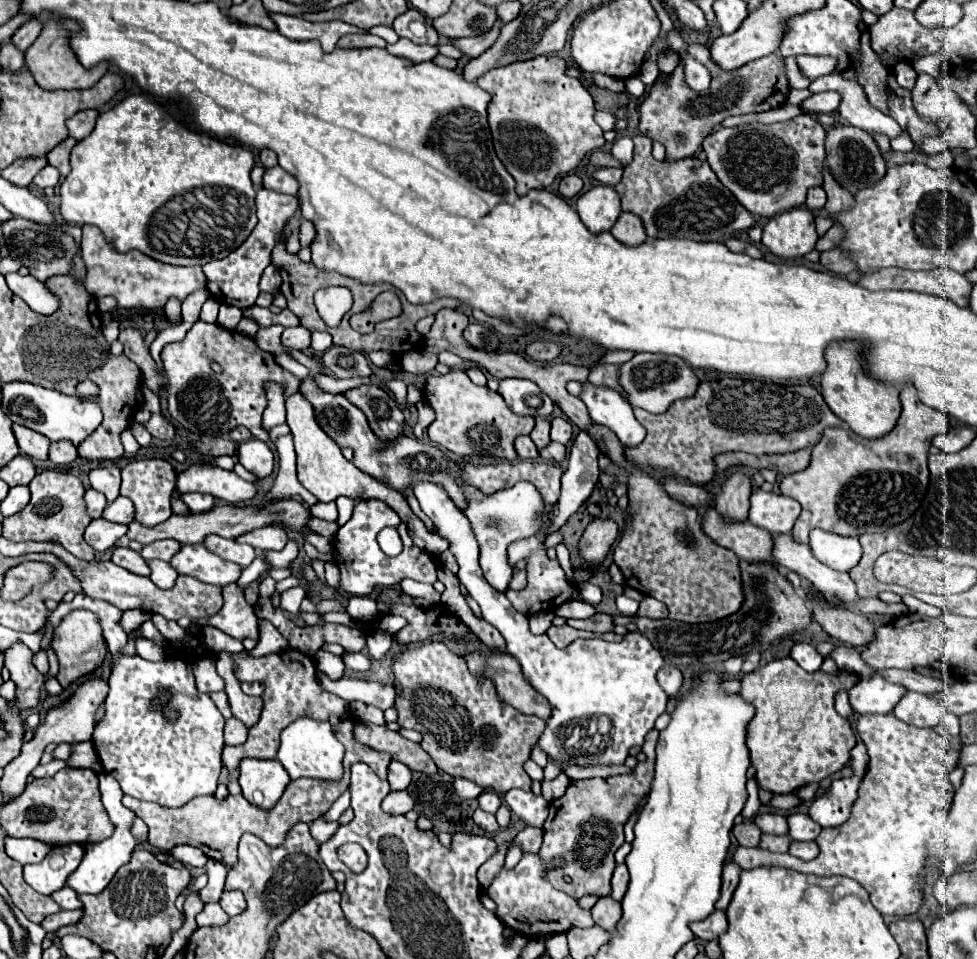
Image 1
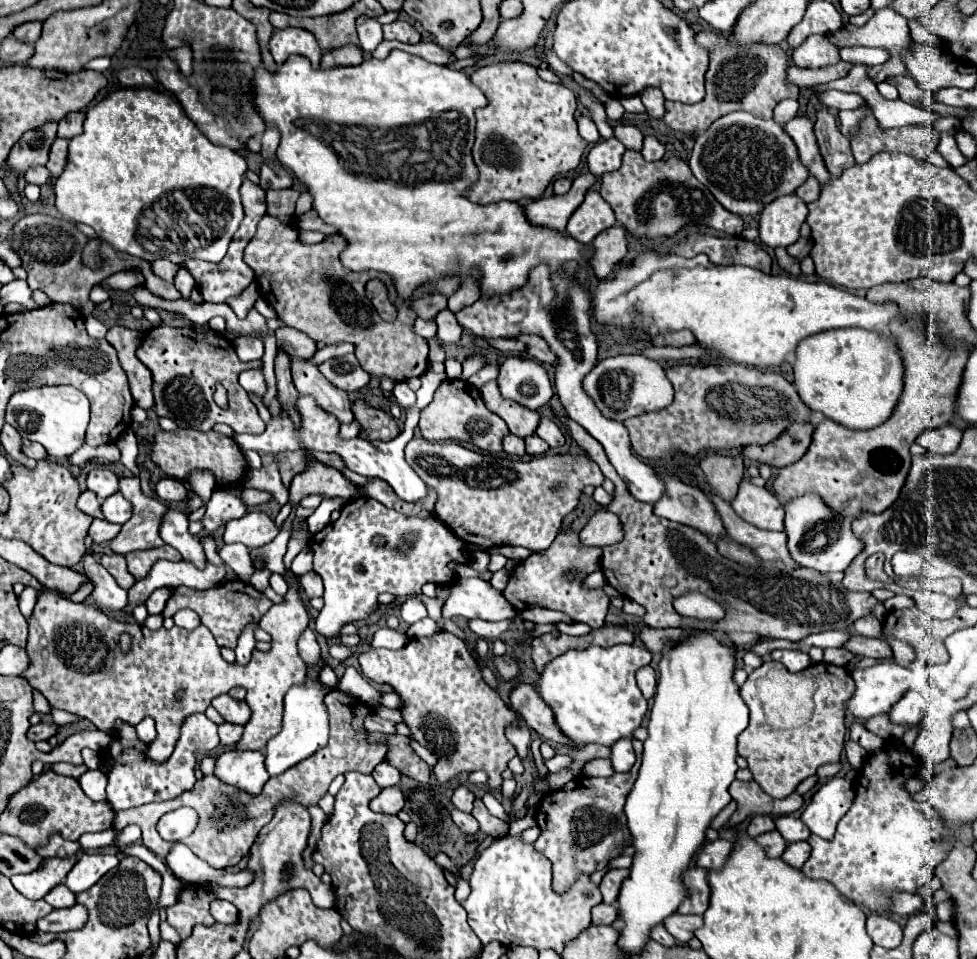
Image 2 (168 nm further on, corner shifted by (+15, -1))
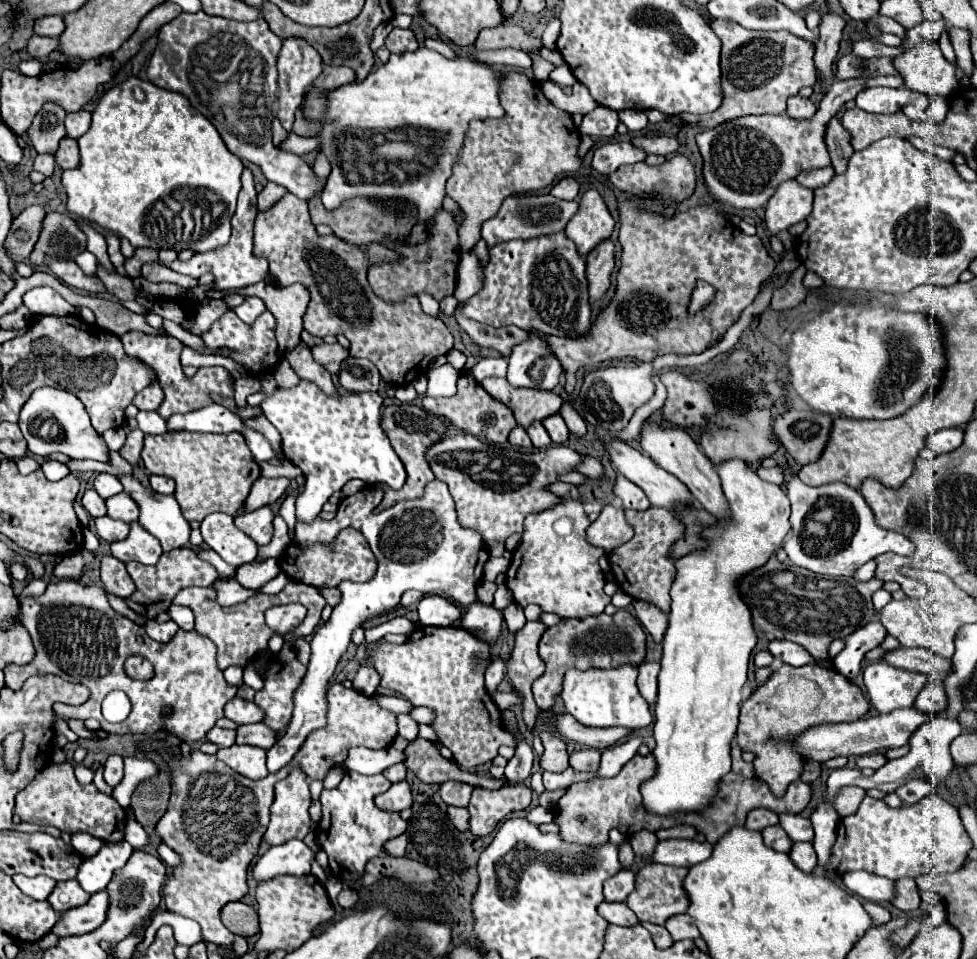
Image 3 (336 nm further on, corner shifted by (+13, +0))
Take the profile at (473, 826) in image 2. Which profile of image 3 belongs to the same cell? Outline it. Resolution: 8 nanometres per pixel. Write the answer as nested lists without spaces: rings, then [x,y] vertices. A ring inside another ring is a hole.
[[[448,806],[448,816],[450,816],[450,822],[452,822],[460,832],[466,832],[466,830],[468,830],[470,816],[468,816],[468,810],[466,810],[466,808]]]

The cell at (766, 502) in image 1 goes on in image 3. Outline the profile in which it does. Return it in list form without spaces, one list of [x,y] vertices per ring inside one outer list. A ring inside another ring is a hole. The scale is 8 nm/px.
[[[726,460],[722,462],[718,468],[720,480],[722,480],[722,490],[724,496],[728,498],[730,504],[730,516],[732,522],[718,522],[718,526],[712,526],[704,532],[704,538],[708,538],[708,548],[706,550],[696,550],[688,556],[682,556],[676,560],[676,580],[672,584],[670,596],[672,596],[672,610],[668,616],[668,630],[664,634],[662,640],[662,668],[660,668],[660,676],[658,676],[658,698],[656,698],[656,708],[654,708],[654,740],[656,746],[652,750],[652,756],[656,760],[656,770],[654,776],[648,778],[646,782],[642,782],[642,806],[646,808],[648,814],[656,814],[656,816],[670,816],[676,818],[678,814],[690,814],[690,812],[704,812],[706,808],[710,808],[712,800],[716,798],[718,790],[720,790],[720,782],[722,778],[730,772],[730,764],[732,764],[732,756],[730,756],[730,744],[736,736],[736,728],[738,728],[738,720],[740,720],[740,704],[742,704],[742,686],[746,682],[746,672],[748,672],[748,660],[750,660],[750,652],[756,646],[756,632],[752,628],[752,616],[750,610],[746,608],[746,604],[742,604],[742,598],[738,596],[738,590],[734,588],[734,580],[738,580],[738,576],[742,576],[742,572],[750,572],[750,568],[760,568],[762,564],[766,564],[766,560],[772,556],[772,552],[782,544],[782,540],[786,538],[786,534],[790,532],[790,502],[786,498],[786,494],[782,492],[780,486],[764,482],[756,476],[756,472],[744,464],[742,460]]]

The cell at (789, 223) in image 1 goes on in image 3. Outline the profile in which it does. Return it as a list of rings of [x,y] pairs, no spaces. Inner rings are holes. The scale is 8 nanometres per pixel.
[[[788,180],[778,186],[764,210],[764,222],[770,234],[776,236],[778,232],[806,220],[812,212],[812,198],[814,194],[808,188],[802,188],[796,180]]]

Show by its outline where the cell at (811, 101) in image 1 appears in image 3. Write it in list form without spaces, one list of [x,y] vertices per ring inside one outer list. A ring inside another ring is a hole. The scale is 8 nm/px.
[[[866,88],[856,96],[856,106],[870,114],[894,114],[902,106],[912,104],[918,110],[928,108],[928,96],[920,92],[910,92],[906,88]]]

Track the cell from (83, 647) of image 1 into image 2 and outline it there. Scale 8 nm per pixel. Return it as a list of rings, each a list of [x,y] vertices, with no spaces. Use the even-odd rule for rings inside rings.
[[[292,577],[288,587],[284,601],[272,605],[260,619],[260,627],[272,635],[272,649],[268,653],[254,651],[248,665],[226,663],[212,633],[204,625],[194,631],[180,627],[162,627],[158,631],[150,631],[144,625],[124,627],[124,623],[108,619],[98,609],[44,589],[28,619],[28,669],[20,677],[38,689],[50,707],[76,713],[106,733],[112,733],[116,719],[138,725],[144,717],[152,717],[158,731],[158,739],[147,751],[152,761],[168,761],[180,739],[184,717],[204,713],[215,697],[227,694],[232,687],[244,687],[252,719],[244,727],[236,749],[258,751],[280,731],[286,691],[306,677],[306,663],[298,655],[296,641],[310,619],[300,599],[300,583],[296,577]],[[120,633],[132,637],[128,653],[120,649]],[[178,689],[182,689],[180,697]]]

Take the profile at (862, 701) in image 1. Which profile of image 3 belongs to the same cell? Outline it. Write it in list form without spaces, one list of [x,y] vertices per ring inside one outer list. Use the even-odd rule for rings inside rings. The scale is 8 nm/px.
[[[872,662],[864,670],[864,686],[870,696],[870,704],[880,712],[892,712],[896,708],[910,708],[926,686],[928,678],[918,672],[894,670],[888,662]]]

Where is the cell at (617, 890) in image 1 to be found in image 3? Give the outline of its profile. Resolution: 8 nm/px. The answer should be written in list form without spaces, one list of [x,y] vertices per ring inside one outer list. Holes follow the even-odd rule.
[[[620,870],[614,878],[608,878],[604,884],[604,896],[608,902],[626,902],[628,894],[634,890],[634,872]]]

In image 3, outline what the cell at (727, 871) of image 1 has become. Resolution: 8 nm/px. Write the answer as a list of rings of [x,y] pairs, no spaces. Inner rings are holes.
[[[648,862],[638,870],[636,876],[636,888],[628,896],[628,906],[638,916],[640,922],[652,922],[652,924],[664,924],[670,916],[684,914],[690,906],[690,896],[684,890],[684,878],[688,874],[688,868],[668,866],[668,864],[656,864]]]

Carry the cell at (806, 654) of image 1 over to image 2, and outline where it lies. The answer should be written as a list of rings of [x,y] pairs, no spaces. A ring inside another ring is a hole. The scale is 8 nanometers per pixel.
[[[776,649],[776,651],[770,653],[770,657],[772,657],[774,661],[784,663],[790,671],[802,671],[802,669],[806,669],[808,665],[812,665],[808,653],[804,653],[804,651],[794,651],[794,649]]]

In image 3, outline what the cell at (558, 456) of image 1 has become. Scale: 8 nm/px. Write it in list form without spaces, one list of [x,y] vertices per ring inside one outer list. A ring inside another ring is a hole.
[[[534,422],[526,432],[528,432],[534,448],[548,448],[548,446],[552,446],[552,440],[550,440],[548,432],[544,430],[542,422]]]

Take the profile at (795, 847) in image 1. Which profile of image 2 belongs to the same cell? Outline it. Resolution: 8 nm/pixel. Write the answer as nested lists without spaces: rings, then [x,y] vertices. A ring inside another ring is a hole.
[[[798,841],[798,843],[790,843],[782,855],[782,859],[792,865],[794,869],[800,869],[810,857],[810,845],[806,841]]]

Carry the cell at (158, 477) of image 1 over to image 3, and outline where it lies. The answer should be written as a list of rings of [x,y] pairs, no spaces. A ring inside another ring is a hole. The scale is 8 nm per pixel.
[[[150,476],[150,486],[158,494],[174,494],[174,490],[176,490],[174,480],[170,480],[166,476]]]

